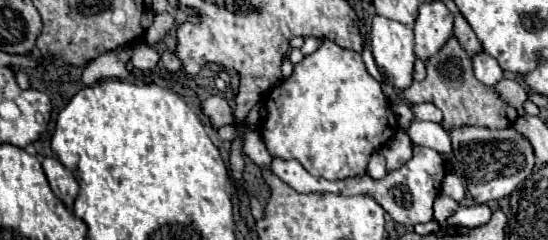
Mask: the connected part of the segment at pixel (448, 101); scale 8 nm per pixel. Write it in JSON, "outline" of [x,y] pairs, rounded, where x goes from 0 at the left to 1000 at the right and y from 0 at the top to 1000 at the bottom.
{"outline":[[[825,150],[796,233],[777,250],[777,292],[781,317],[770,342],[755,342],[734,383],[734,408],[745,433],[755,425],[788,425],[796,433],[810,492],[810,542],[828,542],[839,525],[876,525],[891,542],[909,542],[909,533],[927,533],[938,517],[945,492],[942,458],[912,417],[912,400],[901,383],[901,367],[883,358],[880,342],[869,342],[865,300],[861,300],[861,250],[858,225],[836,183],[836,167]]]}

